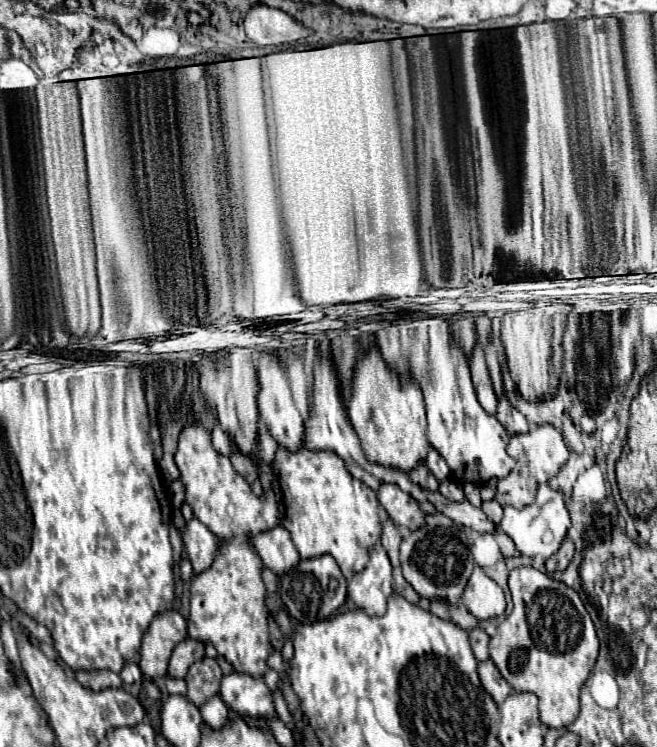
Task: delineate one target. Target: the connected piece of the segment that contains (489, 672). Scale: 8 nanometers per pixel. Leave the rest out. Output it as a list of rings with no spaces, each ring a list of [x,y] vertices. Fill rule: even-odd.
[[[491,659],[479,663],[479,679],[497,705],[501,705],[501,701],[505,701],[505,697],[511,693],[511,685],[501,677],[499,669],[493,665]]]

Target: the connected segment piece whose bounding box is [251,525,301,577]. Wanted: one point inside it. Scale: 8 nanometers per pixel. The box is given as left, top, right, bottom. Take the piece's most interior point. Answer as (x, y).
(279, 553)

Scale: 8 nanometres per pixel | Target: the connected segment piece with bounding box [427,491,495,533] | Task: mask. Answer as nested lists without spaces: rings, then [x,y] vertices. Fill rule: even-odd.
[[[435,491],[435,493],[429,493],[427,501],[431,501],[439,513],[447,515],[449,519],[453,519],[455,523],[459,523],[463,527],[469,527],[479,533],[493,533],[493,529],[495,529],[495,525],[485,517],[485,513],[481,509],[473,507],[467,499],[461,503],[451,503],[439,491]]]

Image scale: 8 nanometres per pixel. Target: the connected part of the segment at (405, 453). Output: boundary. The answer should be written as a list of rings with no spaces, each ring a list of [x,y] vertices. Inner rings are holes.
[[[371,349],[371,363],[355,367],[353,397],[347,405],[347,415],[369,461],[401,471],[411,471],[425,461],[429,441],[425,435],[427,421],[421,389],[413,381],[401,383],[399,375],[381,359],[379,349]]]

